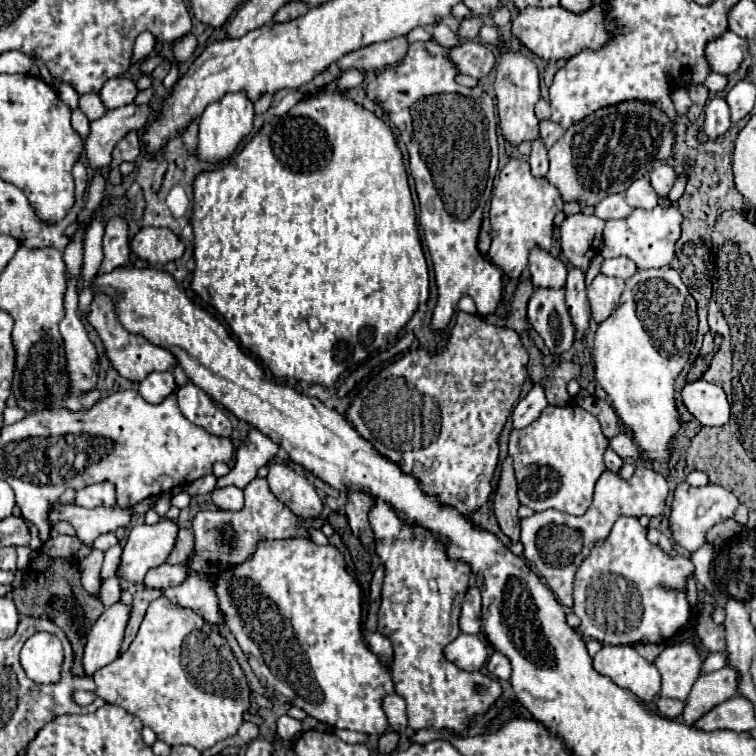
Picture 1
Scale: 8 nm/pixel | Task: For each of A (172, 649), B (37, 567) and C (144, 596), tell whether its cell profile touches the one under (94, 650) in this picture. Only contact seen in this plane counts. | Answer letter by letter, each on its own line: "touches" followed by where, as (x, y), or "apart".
A: touches (105, 665)
B: touches (86, 642)
C: touches (125, 628)

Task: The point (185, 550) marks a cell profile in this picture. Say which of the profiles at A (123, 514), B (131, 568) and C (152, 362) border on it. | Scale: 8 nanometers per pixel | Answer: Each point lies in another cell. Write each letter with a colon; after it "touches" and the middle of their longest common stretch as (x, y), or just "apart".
A: apart
B: touches (174, 544)
C: apart

